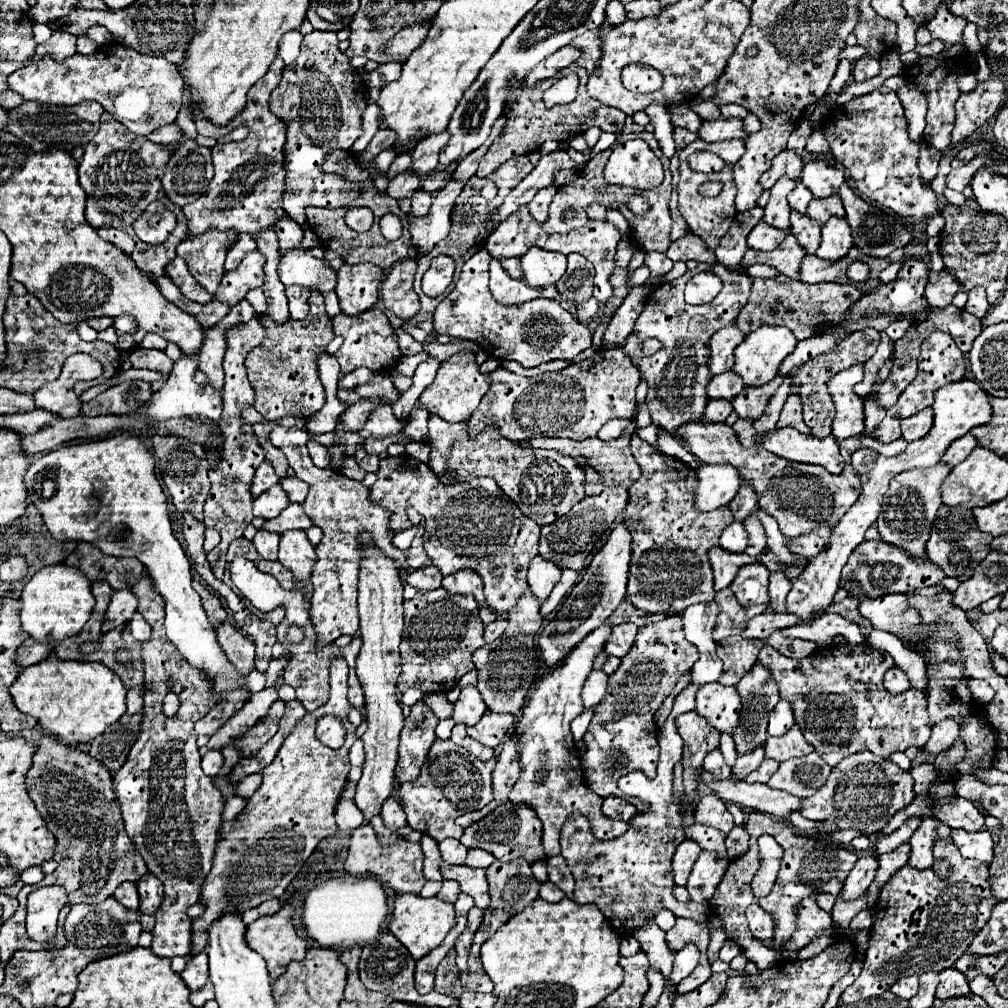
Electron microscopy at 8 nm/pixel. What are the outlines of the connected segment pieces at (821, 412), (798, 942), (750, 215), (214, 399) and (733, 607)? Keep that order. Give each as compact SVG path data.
M863 329L863 331L855 331L849 335L849 339L843 343L839 343L839 347L819 355L819 359L811 359L807 363L803 363L803 367L797 367L791 373L791 389L789 395L799 395L801 403L803 403L803 421L807 423L807 427L811 427L811 435L813 437L827 437L831 435L831 421L835 417L835 405L833 399L827 390L827 379L831 379L835 373L853 367L853 365L863 365L875 351L879 345L879 333L873 329Z
M805 897L797 907L797 929L783 945L787 951L799 951L813 941L821 931L833 931L833 921L827 911L817 907L813 897Z
M753 207L745 213L739 213L735 215L729 231L721 237L717 249L715 249L715 255L719 259L721 265L725 267L731 267L731 265L739 265L745 251L747 251L747 235L749 231L763 219L763 209L761 207Z
M199 353L177 359L173 371L169 373L169 379L165 381L161 391L151 395L147 407L143 409L143 415L155 423L163 423L175 417L195 417L199 414L209 417L211 421L217 421L221 417L221 393L215 391L211 385L197 385L193 381L197 367L199 367Z
M725 591L725 595L727 595L725 601L723 601L723 593L715 595L715 601L719 603L719 615L717 615L715 631L713 631L715 642L741 634L750 619L767 609L765 605L745 607L735 597L731 597L731 593Z

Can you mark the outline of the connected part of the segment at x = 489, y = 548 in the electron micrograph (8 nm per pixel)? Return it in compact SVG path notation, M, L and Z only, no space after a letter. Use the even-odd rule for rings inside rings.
M399 455L381 461L377 481L371 487L371 501L381 503L381 507L389 511L389 527L393 533L411 527L407 507L415 507L417 513L425 517L423 545L433 565L439 567L443 575L459 569L477 571L483 577L485 599L493 611L507 613L529 587L527 567L537 555L541 529L499 491L499 485L491 477L441 485L425 463L409 455Z

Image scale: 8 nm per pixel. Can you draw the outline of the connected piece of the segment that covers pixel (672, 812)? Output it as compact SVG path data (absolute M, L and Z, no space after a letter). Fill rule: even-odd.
M689 685L676 697L671 715L665 727L659 731L659 775L655 779L647 779L641 771L631 771L618 781L618 787L629 795L637 795L639 799L651 801L645 813L637 813L635 819L629 821L629 831L611 841L599 841L591 833L591 825L585 815L573 813L567 817L561 829L561 855L565 857L573 877L575 877L575 903L595 903L601 913L611 921L613 929L629 937L639 927L653 919L659 907L669 909L675 917L689 917L695 921L707 919L707 905L703 903L679 903L673 895L673 871L671 857L677 845L685 839L683 831L683 811L695 809L695 803L685 803L683 797L673 795L673 767L681 761L683 739L677 733L675 717L695 709L695 693L699 685Z

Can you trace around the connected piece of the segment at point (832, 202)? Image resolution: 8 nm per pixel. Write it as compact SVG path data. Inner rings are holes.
M831 195L827 199L813 199L809 203L809 207L807 207L807 215L811 219L815 219L819 225L827 223L827 219L833 217L833 215L835 217L843 217L843 213L845 213L845 209L841 205L839 195Z

